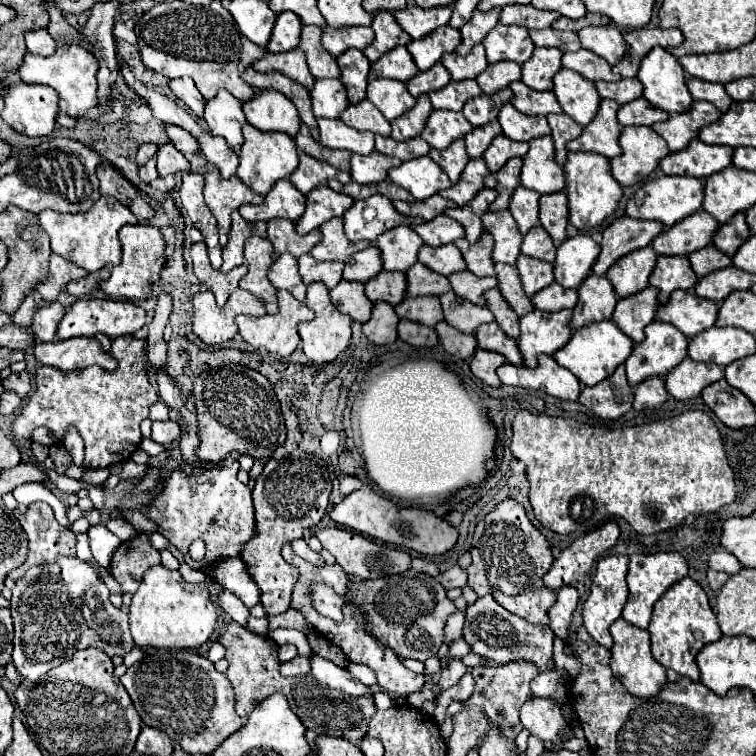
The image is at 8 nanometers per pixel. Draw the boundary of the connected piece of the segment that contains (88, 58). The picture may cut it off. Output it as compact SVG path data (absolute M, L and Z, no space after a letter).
M59 45L55 53L49 57L39 57L27 51L19 65L19 75L25 83L39 83L53 87L59 93L59 111L73 119L81 119L91 107L97 105L97 79L95 79L97 69L99 69L97 59L87 49L79 45Z

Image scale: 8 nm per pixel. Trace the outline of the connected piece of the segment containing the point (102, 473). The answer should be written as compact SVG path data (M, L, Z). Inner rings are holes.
M108 468L105 469L88 469L85 470L81 481L93 484L94 486L104 482L110 475Z

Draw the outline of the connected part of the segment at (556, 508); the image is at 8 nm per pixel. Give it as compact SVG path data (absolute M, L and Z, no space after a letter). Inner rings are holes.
M519 411L513 419L511 453L523 461L529 479L529 501L535 519L555 533L593 531L605 517L623 517L637 533L651 535L677 527L687 515L713 513L735 501L733 471L721 443L721 435L703 411L687 411L663 421L625 429L603 429L565 417L533 415Z

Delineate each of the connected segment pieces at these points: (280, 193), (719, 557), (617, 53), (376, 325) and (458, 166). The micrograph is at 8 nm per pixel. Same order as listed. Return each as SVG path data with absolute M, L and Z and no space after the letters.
M281 179L265 195L261 205L241 205L239 213L245 221L269 221L275 217L297 221L305 211L305 195L289 181Z
M717 549L709 555L709 569L713 571L725 571L729 575L735 575L741 569L741 563L737 561L735 555L727 553L725 549Z
M585 27L579 31L583 49L603 57L609 65L615 65L625 55L625 41L617 27Z
M377 301L373 305L371 319L367 323L363 323L363 333L371 343L387 345L397 339L397 323L399 323L399 317L397 317L393 305L389 305L385 301Z
M463 139L453 141L453 145L449 145L449 149L429 149L429 157L449 175L449 179L453 183L457 183L461 171L465 169L465 165L469 161Z

